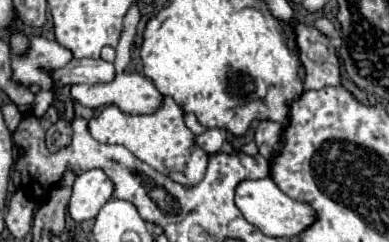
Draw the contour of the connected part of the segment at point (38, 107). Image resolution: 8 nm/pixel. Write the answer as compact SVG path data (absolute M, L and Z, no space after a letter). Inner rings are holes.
M53 90L41 92L41 100L35 100L35 102L33 102L33 114L35 114L37 118L41 118L41 116L49 110L51 102L53 102ZM47 98L49 98L49 100L47 100Z

